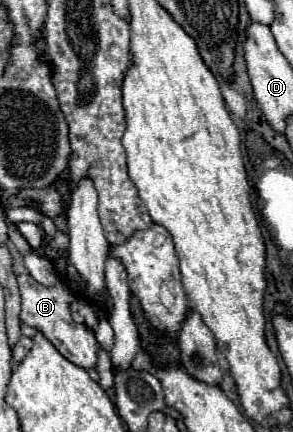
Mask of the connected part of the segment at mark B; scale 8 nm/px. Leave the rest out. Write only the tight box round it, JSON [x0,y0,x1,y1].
[18,275,98,369]

